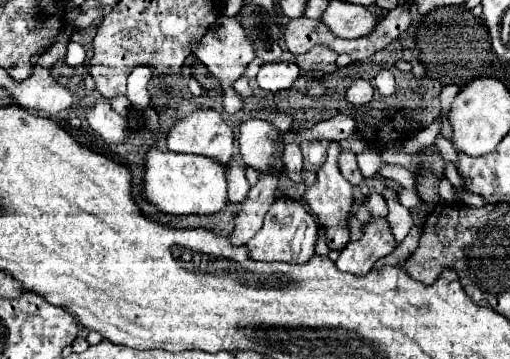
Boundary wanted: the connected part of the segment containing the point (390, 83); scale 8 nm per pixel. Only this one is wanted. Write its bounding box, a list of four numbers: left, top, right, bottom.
[373,71,395,95]

